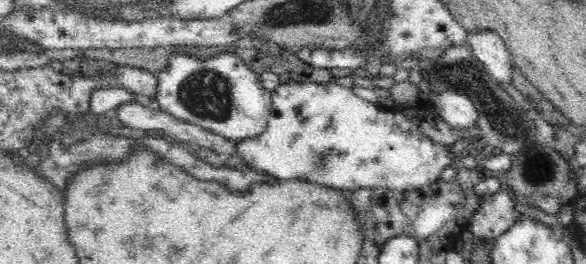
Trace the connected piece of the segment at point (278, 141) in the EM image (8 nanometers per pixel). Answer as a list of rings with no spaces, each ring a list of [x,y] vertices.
[[[290,79],[271,90],[271,99],[266,130],[256,137],[240,140],[235,154],[242,158],[243,166],[271,174],[276,179],[296,179],[338,190],[375,188],[402,192],[432,184],[446,166],[457,164],[446,145],[428,138],[402,110],[385,109],[378,103],[368,102],[354,94],[352,88],[334,80],[306,84]]]

